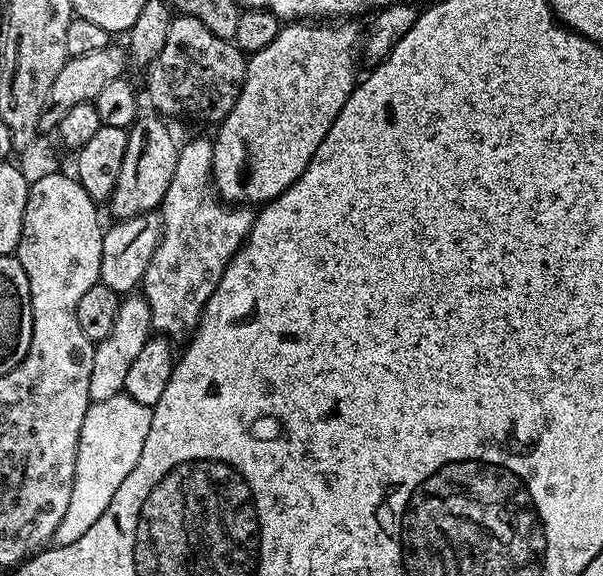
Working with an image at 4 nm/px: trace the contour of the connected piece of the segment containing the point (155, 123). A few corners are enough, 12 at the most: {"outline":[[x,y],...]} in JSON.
{"outline":[[139,113],[108,209],[157,211],[176,173],[167,119]]}

